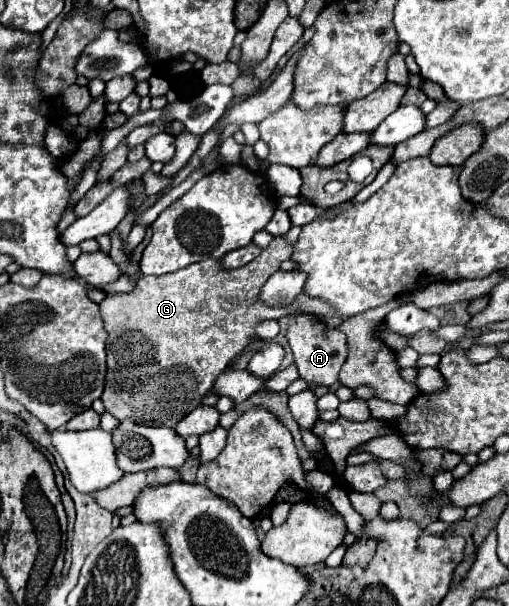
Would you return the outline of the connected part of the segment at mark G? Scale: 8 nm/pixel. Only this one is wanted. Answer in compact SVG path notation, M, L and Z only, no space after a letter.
M279 236L273 238L273 242L253 262L241 266L239 270L223 270L219 260L205 260L201 264L191 264L163 276L141 276L135 290L127 294L107 294L99 304L105 330L109 334L107 378L105 392L101 396L107 412L117 420L131 420L141 426L175 428L181 418L185 418L189 412L193 412L193 408L201 404L203 396L213 388L217 374L221 374L227 364L247 348L257 322L267 318L283 318L295 312L327 316L329 306L305 294L297 296L297 300L285 308L269 308L257 300L257 294L265 280L279 270L279 264L283 260L289 260L291 252L293 244Z

